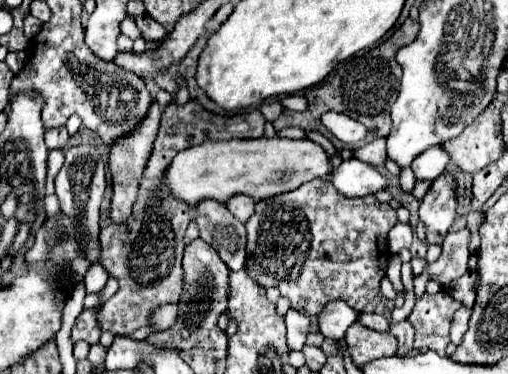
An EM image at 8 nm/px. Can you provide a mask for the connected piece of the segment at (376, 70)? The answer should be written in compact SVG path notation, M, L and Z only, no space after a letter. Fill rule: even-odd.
M407 18L395 32L393 36L379 44L375 50L361 50L355 56L347 58L345 62L339 62L335 72L331 72L321 84L305 90L305 98L307 98L307 110L305 112L287 112L283 110L281 116L273 122L275 130L281 130L285 126L297 126L301 130L317 130L323 136L327 136L339 150L341 148L349 148L349 150L357 150L359 146L375 140L375 138L385 138L389 136L391 130L391 118L389 118L389 108L391 104L397 100L397 92L399 92L399 82L401 82L401 66L395 60L395 54L399 48L411 44L417 38L419 32L419 22ZM327 110L335 110L341 114L351 116L353 120L361 122L367 126L367 136L357 142L357 144L343 144L339 140L335 140L333 134L327 134L327 128L321 126L321 114L325 114Z

